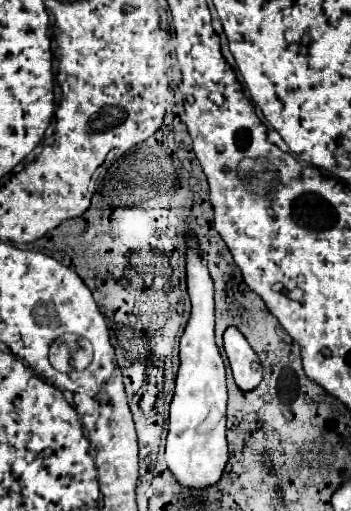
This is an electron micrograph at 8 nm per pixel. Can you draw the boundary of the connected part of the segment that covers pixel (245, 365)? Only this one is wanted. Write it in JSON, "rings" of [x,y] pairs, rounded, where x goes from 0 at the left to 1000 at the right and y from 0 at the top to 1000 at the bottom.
{"rings":[[[650,638],[638,650],[638,685],[655,705],[655,720],[667,732],[667,744],[684,763],[724,763],[741,751],[746,740],[746,716],[695,661],[695,654],[672,638]]]}

